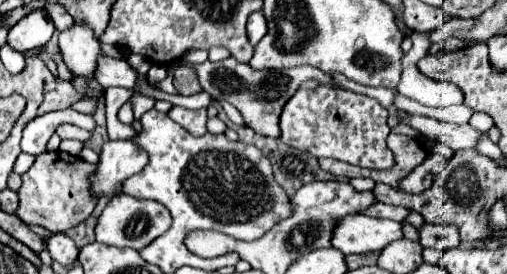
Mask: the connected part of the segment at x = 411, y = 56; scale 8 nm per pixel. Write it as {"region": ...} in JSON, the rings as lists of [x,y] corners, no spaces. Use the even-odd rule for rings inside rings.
{"region":[[[412,33],[412,43],[414,43],[412,51],[404,55],[398,91],[426,107],[446,107],[462,103],[464,93],[456,85],[428,79],[416,69],[416,61],[422,59],[430,47],[430,37],[426,33]]]}

